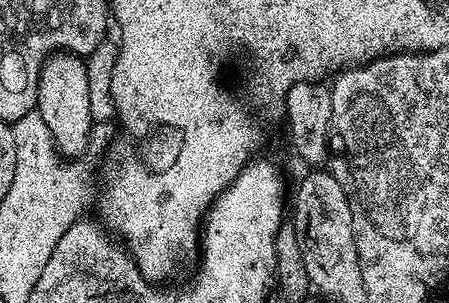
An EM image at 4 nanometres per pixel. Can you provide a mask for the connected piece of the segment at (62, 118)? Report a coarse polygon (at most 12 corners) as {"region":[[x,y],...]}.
{"region":[[50,54],[35,109],[60,153],[82,155],[95,126],[86,59]]}

